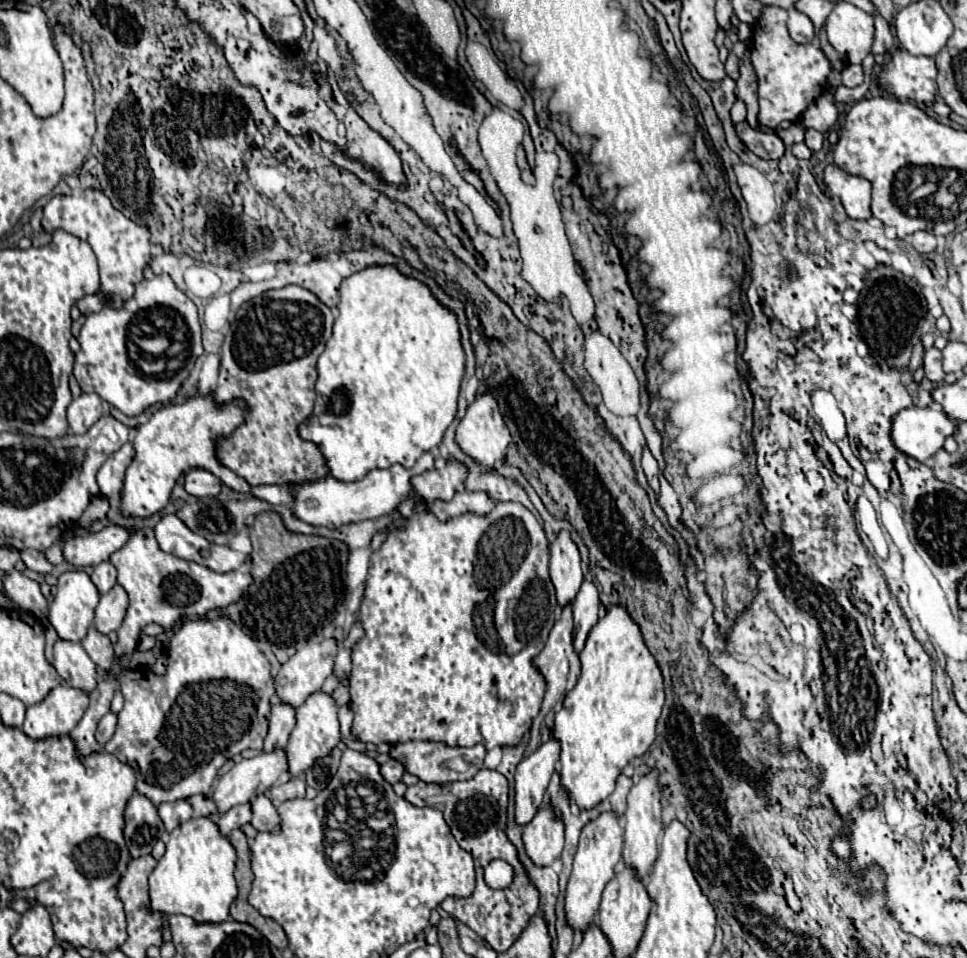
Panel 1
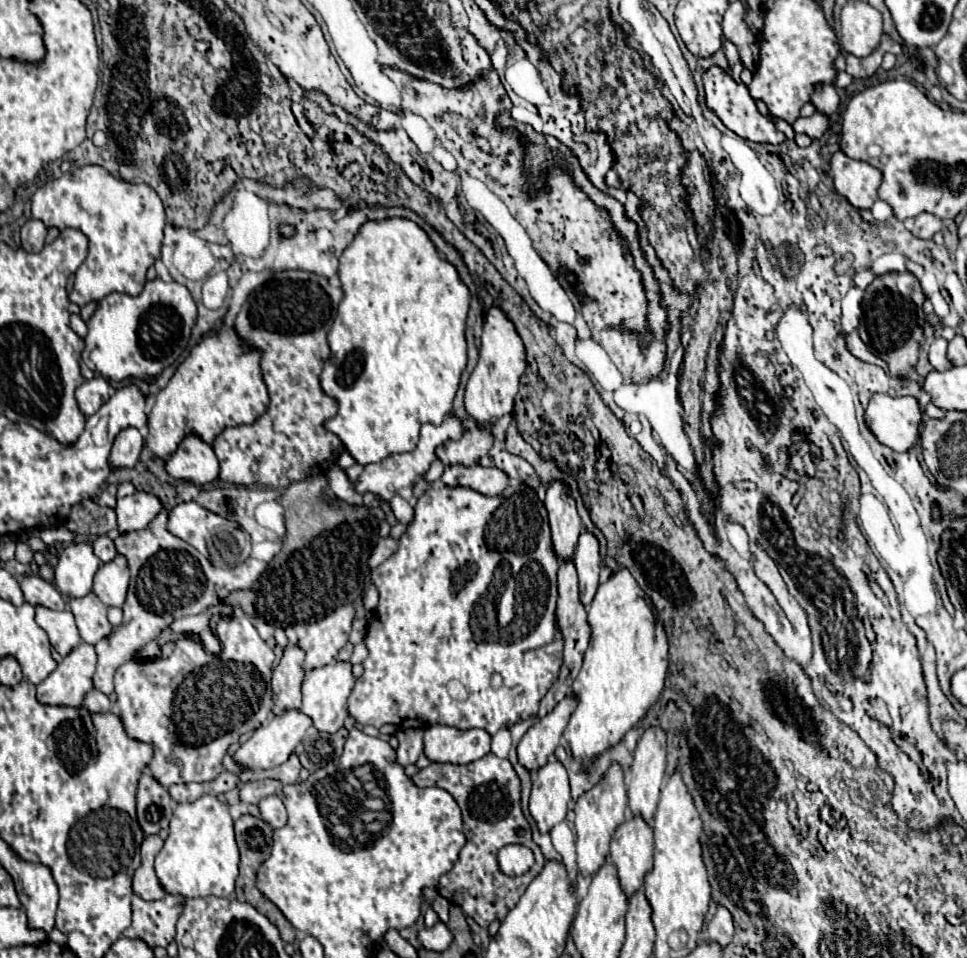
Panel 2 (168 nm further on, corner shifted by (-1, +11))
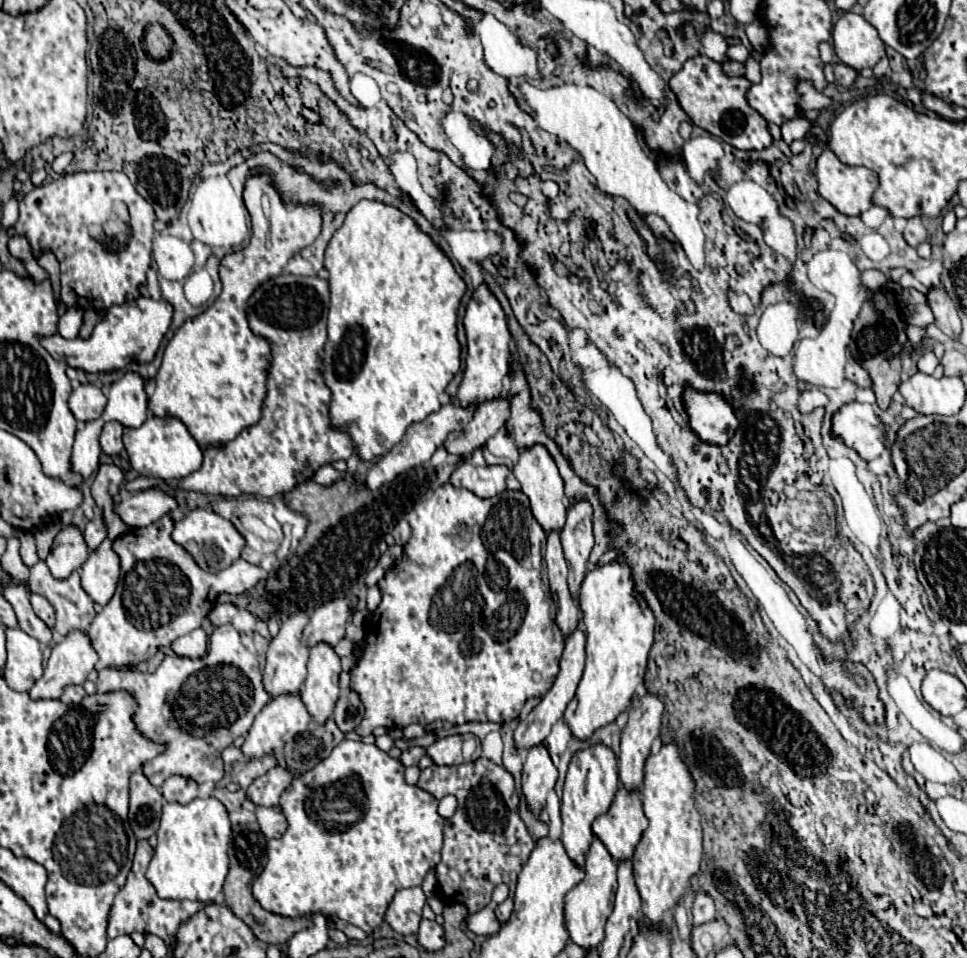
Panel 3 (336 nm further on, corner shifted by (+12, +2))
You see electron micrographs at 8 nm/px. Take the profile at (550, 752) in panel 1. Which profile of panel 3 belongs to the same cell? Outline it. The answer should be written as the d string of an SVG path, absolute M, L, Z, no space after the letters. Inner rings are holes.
M576 630L568 640L566 640L566 648L564 654L560 658L560 672L552 684L552 688L546 692L546 696L542 698L542 702L528 714L528 718L520 720L518 728L514 730L514 746L516 750L530 750L534 746L540 746L546 736L550 734L552 726L562 718L568 702L574 698L574 692L578 688L578 682L582 678L582 666L584 666L584 644L586 644L586 636L584 632Z

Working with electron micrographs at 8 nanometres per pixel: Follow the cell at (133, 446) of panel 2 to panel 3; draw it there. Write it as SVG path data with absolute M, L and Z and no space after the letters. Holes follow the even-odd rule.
M108 422L100 434L100 446L102 446L102 452L108 454L108 456L118 456L122 450L124 450L124 444L122 444L122 424L118 422Z

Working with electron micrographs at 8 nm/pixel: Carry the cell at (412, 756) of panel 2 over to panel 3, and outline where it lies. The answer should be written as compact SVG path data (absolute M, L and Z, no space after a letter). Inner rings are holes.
M410 748L410 750L404 750L402 756L400 756L400 762L404 766L414 766L418 764L418 760L424 756L424 748Z

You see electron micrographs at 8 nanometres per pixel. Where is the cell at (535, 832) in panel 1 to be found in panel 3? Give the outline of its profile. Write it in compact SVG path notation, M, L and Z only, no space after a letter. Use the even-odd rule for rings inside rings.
M544 746L530 748L522 772L522 794L526 798L528 810L542 812L546 808L548 792L554 790L556 780L558 770L550 760L548 750Z

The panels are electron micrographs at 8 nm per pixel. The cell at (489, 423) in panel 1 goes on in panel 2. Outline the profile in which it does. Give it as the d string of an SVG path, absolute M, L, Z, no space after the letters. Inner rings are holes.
M495 305L489 307L485 313L485 323L483 323L483 333L481 333L479 361L465 389L467 413L473 419L481 421L483 425L495 425L503 415L513 413L519 377L523 375L525 367L527 367L525 347L515 325L511 323L511 319L505 317L505 313L499 307Z

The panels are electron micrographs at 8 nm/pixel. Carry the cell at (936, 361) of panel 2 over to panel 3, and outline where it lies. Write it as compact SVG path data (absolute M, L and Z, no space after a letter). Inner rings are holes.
M928 350L928 352L924 352L924 354L920 356L920 360L918 360L918 370L924 372L924 374L932 374L938 364L940 364L940 360L936 358L936 354L934 354L932 350Z

